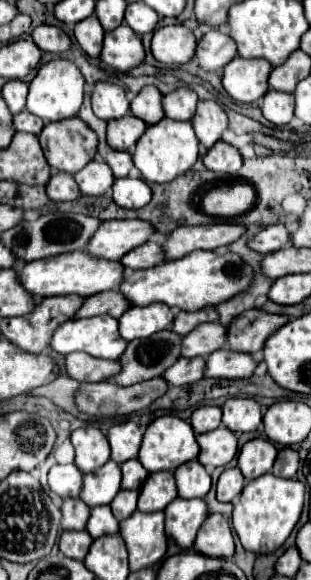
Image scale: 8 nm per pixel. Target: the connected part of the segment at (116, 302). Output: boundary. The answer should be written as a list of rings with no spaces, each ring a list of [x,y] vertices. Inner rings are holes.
[[[116,290],[100,292],[100,294],[84,298],[84,302],[76,310],[74,318],[88,318],[88,316],[98,316],[98,314],[110,314],[112,318],[120,318],[122,312],[128,308],[130,308],[128,300],[122,294],[118,294]]]

